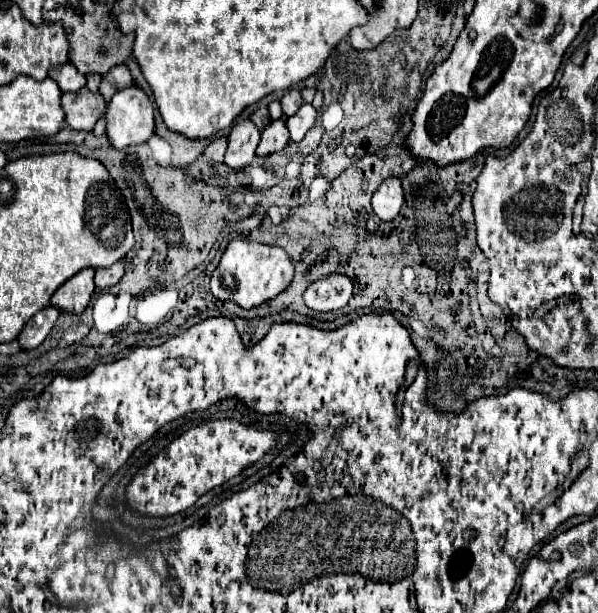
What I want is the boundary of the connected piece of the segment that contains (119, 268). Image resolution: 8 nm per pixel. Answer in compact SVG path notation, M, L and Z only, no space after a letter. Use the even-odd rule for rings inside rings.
M118 261L114 265L110 265L108 269L96 269L96 289L106 289L106 287L112 287L116 285L124 275L124 263Z

